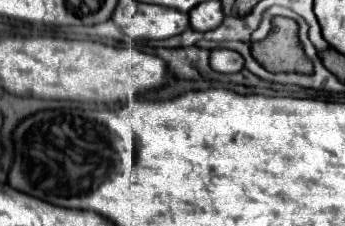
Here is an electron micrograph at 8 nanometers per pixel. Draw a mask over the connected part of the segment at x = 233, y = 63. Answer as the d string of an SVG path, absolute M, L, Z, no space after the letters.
M213 49L209 63L219 73L239 73L243 69L243 57L231 49Z

